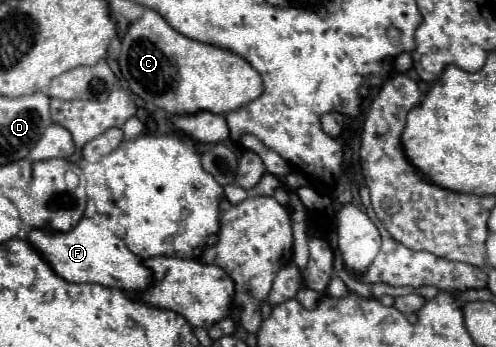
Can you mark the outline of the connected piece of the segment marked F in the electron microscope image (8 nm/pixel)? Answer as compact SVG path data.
M82 218L72 232L32 232L28 242L52 264L58 276L68 282L94 282L110 288L118 288L132 294L142 294L152 282L152 270L144 266L142 258L132 254L124 240L114 232L94 224L90 218Z

